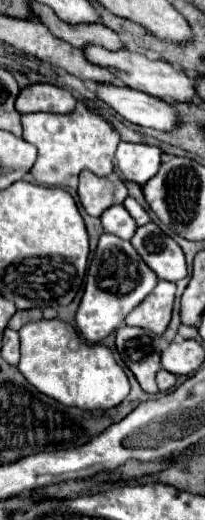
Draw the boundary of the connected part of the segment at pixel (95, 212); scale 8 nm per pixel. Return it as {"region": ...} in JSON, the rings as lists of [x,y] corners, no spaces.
{"region":[[[83,171],[79,175],[79,199],[85,211],[93,217],[99,217],[107,207],[123,203],[127,197],[127,189],[117,173],[107,177],[97,177],[91,171]]]}

